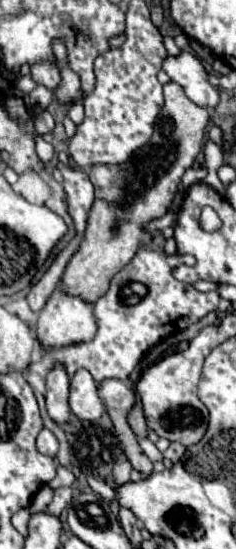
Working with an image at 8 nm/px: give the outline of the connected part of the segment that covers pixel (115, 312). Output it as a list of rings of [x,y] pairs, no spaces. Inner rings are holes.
[[[140,247],[134,259],[112,277],[108,291],[96,301],[96,337],[88,343],[74,343],[72,347],[52,349],[52,353],[40,355],[40,359],[30,365],[30,371],[36,371],[44,377],[46,371],[54,365],[54,361],[64,361],[70,375],[74,375],[78,369],[88,369],[96,383],[112,377],[126,379],[138,365],[140,357],[162,337],[184,331],[186,327],[206,317],[210,311],[216,311],[218,307],[220,297],[216,291],[200,293],[192,285],[174,279],[172,269],[178,263],[182,263],[180,255],[168,257],[148,247]],[[132,283],[144,285],[146,295],[142,297],[140,293],[136,293],[132,289]]]

